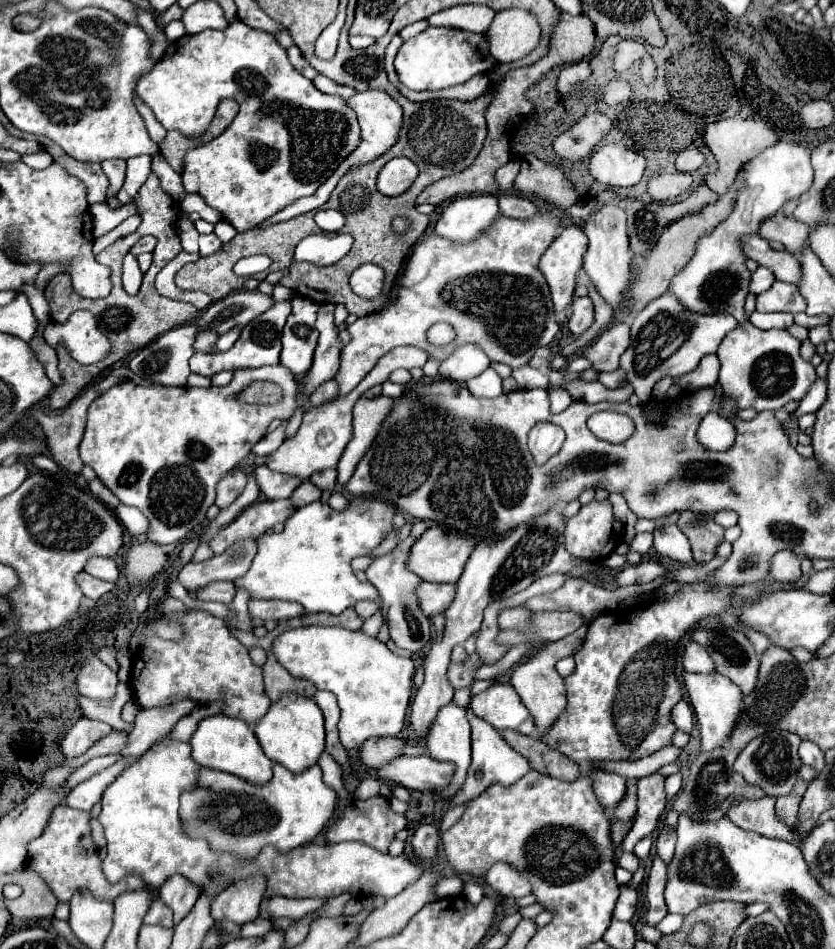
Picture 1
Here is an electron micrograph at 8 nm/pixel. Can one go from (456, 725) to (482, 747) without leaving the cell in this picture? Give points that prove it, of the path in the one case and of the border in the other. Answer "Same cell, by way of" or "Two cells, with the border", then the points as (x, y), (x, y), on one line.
Two cells, with the border (450, 802), (463, 788), (472, 763), (471, 728), (466, 716), (466, 708)

